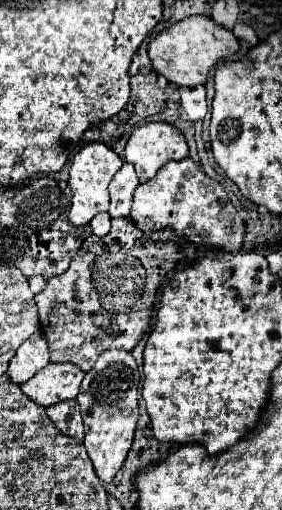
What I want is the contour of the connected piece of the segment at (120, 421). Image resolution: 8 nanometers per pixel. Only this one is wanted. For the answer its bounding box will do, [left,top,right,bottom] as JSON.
[76,349,140,483]

